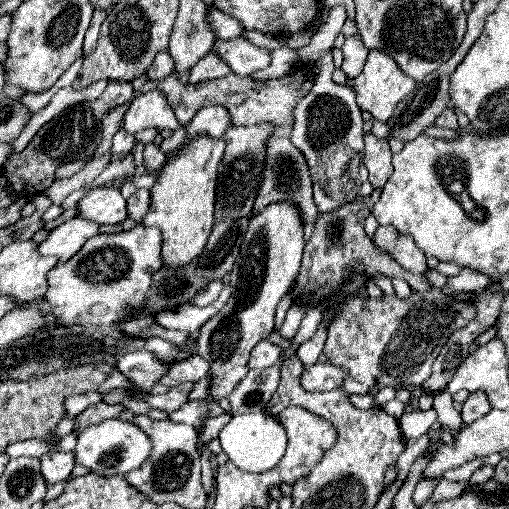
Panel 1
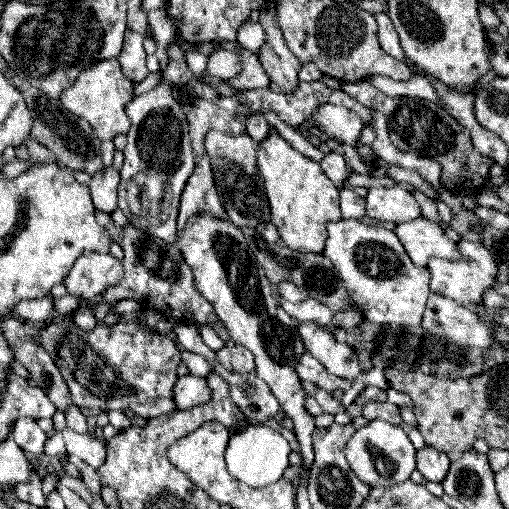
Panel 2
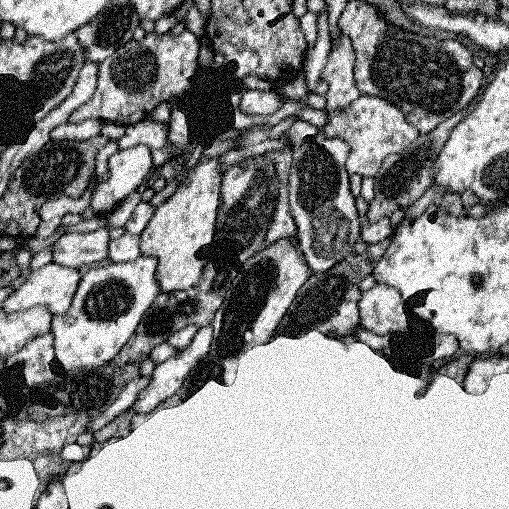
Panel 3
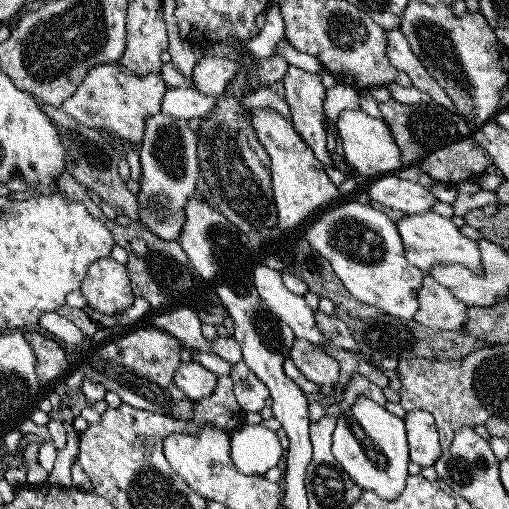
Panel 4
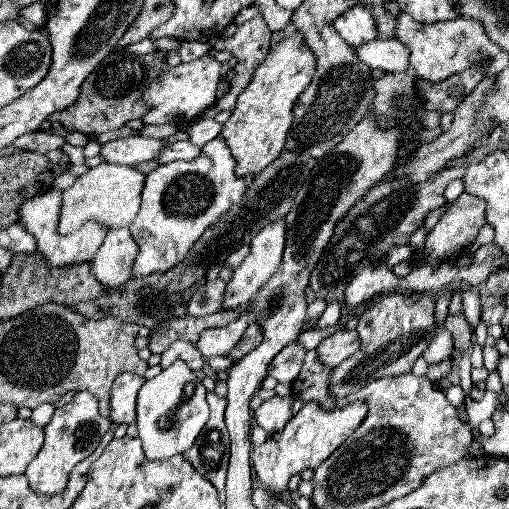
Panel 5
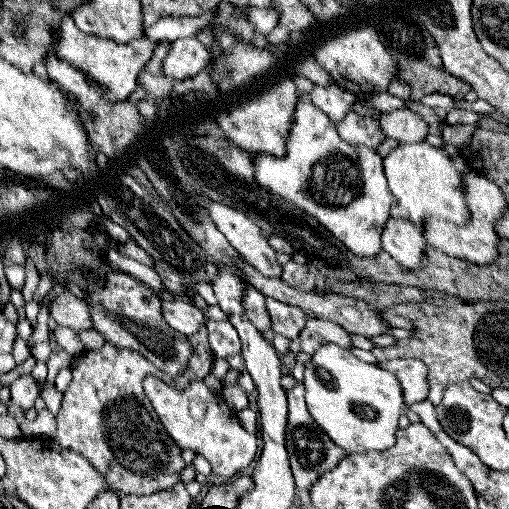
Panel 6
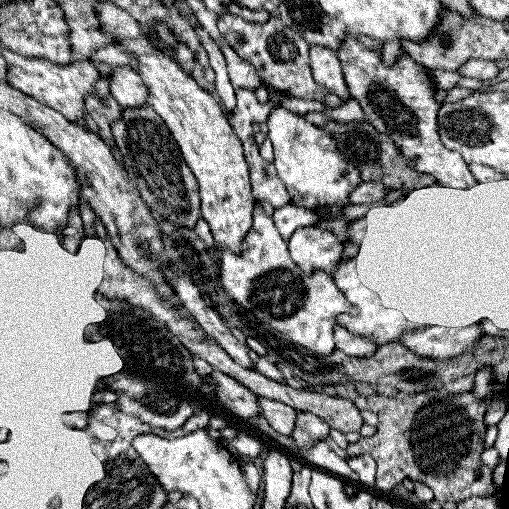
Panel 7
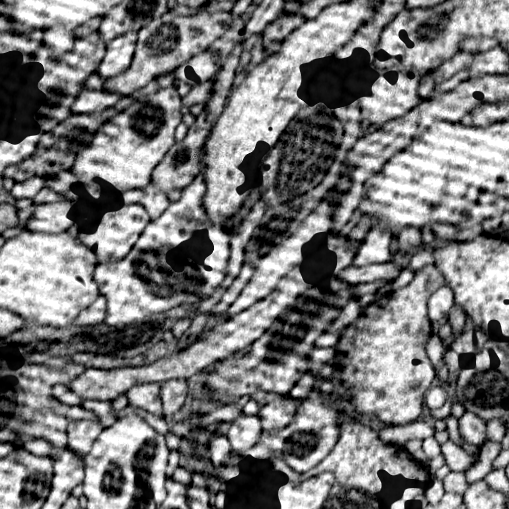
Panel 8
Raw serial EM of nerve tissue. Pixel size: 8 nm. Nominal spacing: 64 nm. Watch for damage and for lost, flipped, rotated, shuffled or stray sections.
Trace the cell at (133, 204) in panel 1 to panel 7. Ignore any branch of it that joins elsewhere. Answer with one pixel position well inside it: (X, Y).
(313, 249)

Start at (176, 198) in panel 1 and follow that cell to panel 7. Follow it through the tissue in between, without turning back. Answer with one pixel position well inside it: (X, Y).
(210, 147)

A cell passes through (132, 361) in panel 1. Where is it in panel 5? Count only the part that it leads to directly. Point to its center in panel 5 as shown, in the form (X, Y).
(266, 250)

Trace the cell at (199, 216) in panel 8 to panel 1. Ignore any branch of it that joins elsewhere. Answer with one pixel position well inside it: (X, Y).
(101, 285)

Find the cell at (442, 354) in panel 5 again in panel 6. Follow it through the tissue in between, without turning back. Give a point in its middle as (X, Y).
(69, 310)

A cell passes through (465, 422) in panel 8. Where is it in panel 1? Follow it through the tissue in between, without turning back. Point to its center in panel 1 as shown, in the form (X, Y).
(476, 406)

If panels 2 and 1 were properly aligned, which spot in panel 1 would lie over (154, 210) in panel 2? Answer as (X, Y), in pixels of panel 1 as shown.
(334, 178)

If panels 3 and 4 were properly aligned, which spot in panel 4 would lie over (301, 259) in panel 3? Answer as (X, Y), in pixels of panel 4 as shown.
(190, 236)

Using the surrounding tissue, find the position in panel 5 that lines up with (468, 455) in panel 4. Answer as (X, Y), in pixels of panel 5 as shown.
(77, 421)

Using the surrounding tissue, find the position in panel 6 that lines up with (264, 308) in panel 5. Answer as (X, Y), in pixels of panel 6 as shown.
(248, 284)

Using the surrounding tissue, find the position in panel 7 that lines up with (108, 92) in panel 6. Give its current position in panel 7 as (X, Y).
(62, 122)

